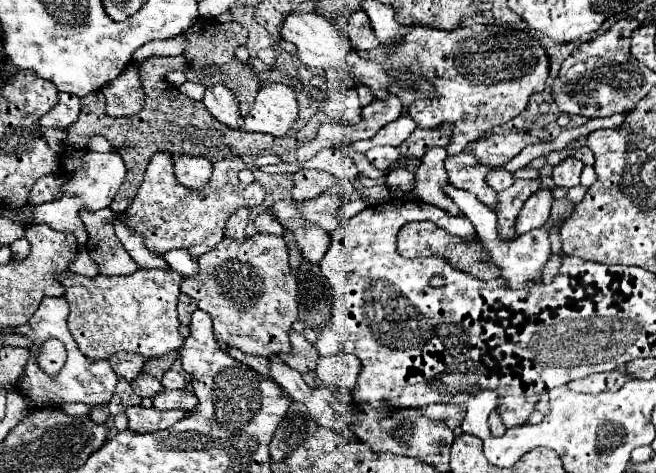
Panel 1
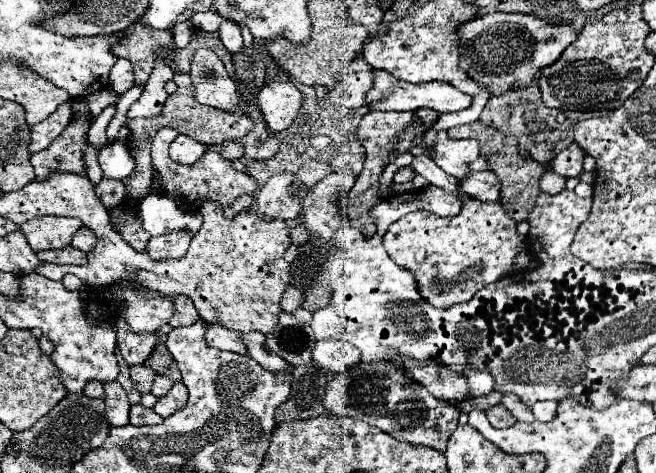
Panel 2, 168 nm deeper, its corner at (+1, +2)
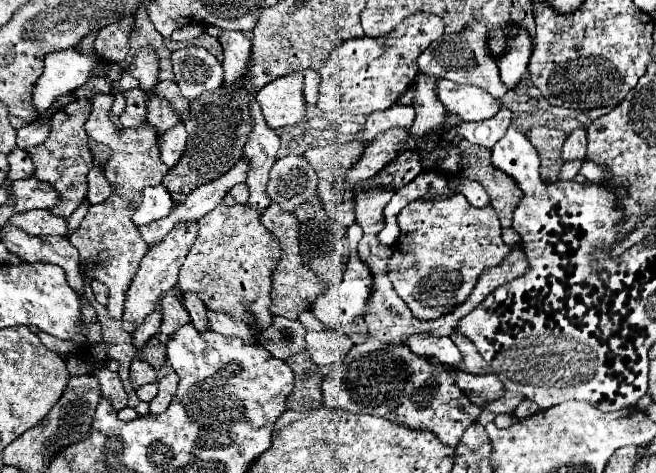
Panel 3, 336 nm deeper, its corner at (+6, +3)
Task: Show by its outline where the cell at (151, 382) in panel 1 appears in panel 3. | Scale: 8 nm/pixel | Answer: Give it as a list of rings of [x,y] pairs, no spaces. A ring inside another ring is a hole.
[[[138,357],[132,359],[132,365],[130,365],[130,383],[132,383],[134,389],[140,389],[142,385],[156,383],[156,381],[158,381],[158,377],[156,377],[154,369],[146,361],[142,361]]]

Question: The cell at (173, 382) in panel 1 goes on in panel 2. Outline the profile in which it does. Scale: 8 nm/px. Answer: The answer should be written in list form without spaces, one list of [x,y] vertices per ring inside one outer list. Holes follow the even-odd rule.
[[[157,376],[155,378],[155,382],[153,382],[153,394],[157,396],[157,398],[161,398],[161,396],[165,396],[169,390],[171,390],[171,386],[173,386],[173,382],[167,378],[167,376]]]

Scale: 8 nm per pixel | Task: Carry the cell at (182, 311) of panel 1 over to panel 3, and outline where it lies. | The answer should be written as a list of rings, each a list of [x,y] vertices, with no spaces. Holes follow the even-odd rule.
[[[166,295],[160,299],[160,309],[162,309],[162,325],[160,325],[160,331],[166,333],[166,335],[172,335],[176,333],[182,325],[186,325],[190,321],[184,305],[180,303],[178,297],[174,295]]]

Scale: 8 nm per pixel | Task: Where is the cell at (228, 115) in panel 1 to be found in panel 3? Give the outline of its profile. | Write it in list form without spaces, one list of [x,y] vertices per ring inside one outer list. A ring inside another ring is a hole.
[[[190,45],[170,53],[176,83],[186,99],[194,99],[204,91],[214,91],[224,81],[224,69],[216,57],[204,47]]]

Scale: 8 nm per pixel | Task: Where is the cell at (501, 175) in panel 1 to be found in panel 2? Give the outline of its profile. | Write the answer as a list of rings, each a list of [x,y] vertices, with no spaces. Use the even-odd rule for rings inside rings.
[[[491,170],[471,172],[467,176],[467,182],[459,182],[459,184],[463,186],[465,194],[483,202],[495,202],[499,200],[499,194],[501,194],[501,182]]]

